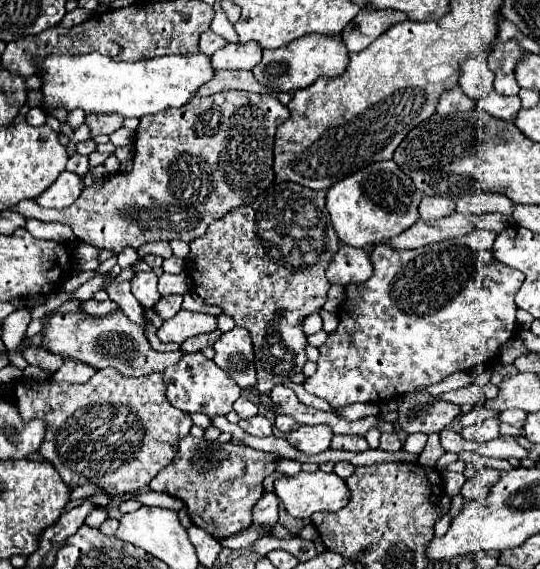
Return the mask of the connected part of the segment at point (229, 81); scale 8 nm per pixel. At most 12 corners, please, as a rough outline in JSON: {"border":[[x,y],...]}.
{"border":[[220,70],[198,96],[224,90],[260,92],[248,70]]}

